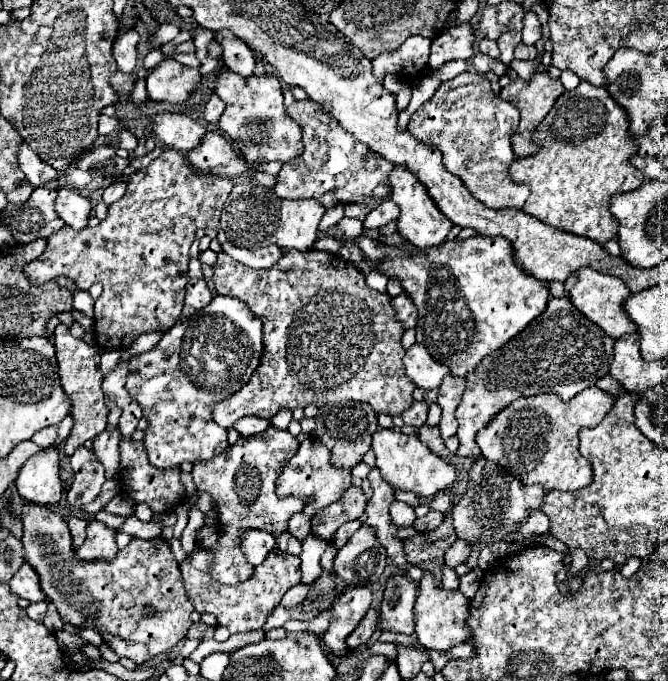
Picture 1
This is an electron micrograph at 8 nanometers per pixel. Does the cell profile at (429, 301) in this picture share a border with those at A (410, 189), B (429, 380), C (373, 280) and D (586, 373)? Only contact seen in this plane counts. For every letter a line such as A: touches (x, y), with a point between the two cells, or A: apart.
A: touches (430, 246)
B: touches (434, 357)
C: touches (382, 273)
D: touches (509, 339)

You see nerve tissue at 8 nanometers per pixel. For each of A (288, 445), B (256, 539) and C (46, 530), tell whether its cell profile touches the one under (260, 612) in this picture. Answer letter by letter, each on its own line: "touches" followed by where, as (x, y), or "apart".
A: touches (221, 583)
B: touches (265, 559)
C: touches (185, 589)

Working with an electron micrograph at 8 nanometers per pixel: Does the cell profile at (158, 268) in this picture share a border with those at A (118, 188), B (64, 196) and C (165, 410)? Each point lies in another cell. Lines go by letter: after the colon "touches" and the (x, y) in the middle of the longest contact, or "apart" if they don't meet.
A: touches (122, 195)
B: touches (75, 229)
C: touches (173, 325)

